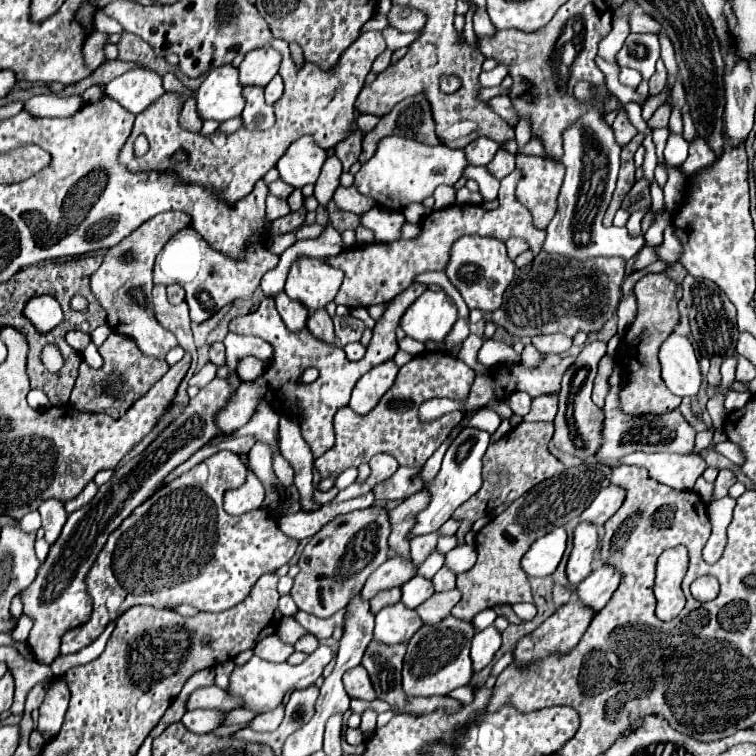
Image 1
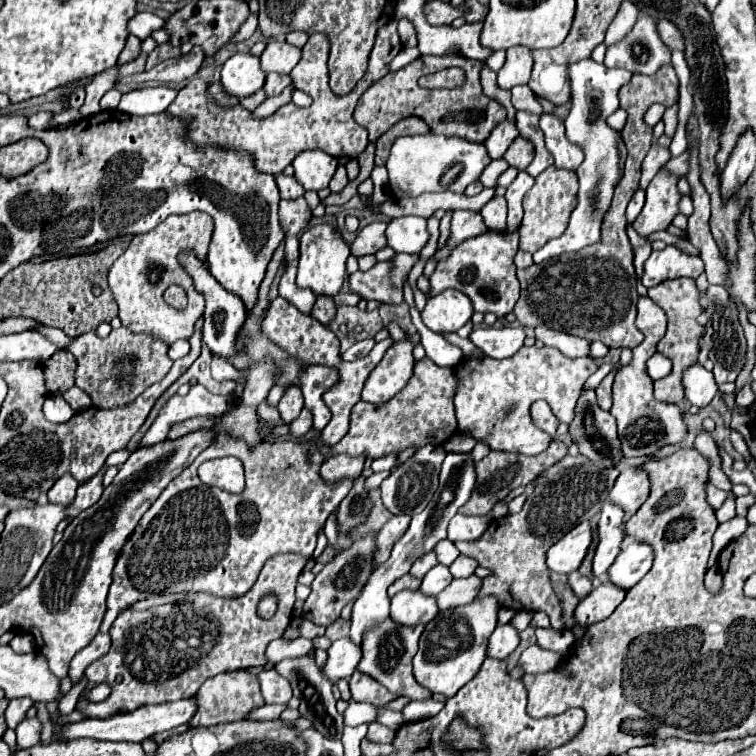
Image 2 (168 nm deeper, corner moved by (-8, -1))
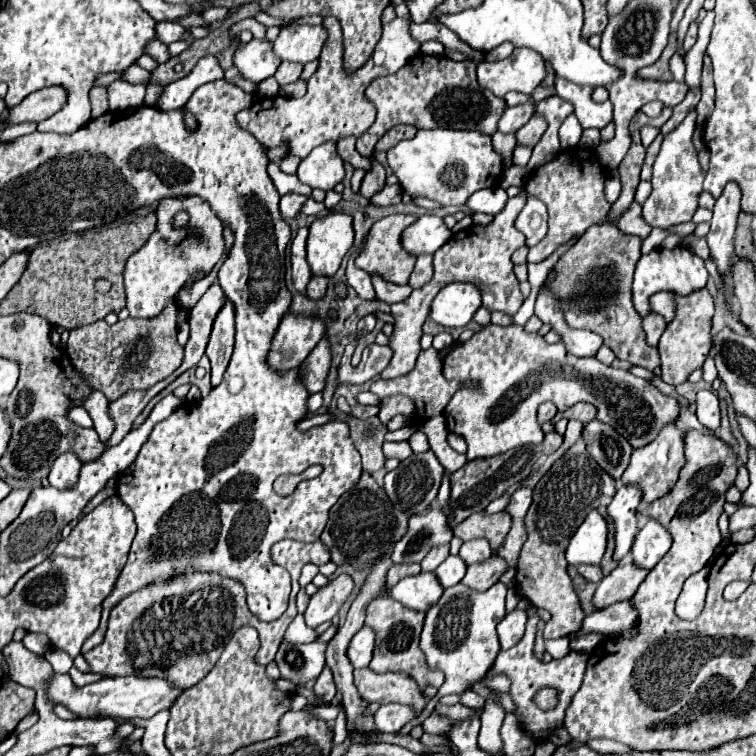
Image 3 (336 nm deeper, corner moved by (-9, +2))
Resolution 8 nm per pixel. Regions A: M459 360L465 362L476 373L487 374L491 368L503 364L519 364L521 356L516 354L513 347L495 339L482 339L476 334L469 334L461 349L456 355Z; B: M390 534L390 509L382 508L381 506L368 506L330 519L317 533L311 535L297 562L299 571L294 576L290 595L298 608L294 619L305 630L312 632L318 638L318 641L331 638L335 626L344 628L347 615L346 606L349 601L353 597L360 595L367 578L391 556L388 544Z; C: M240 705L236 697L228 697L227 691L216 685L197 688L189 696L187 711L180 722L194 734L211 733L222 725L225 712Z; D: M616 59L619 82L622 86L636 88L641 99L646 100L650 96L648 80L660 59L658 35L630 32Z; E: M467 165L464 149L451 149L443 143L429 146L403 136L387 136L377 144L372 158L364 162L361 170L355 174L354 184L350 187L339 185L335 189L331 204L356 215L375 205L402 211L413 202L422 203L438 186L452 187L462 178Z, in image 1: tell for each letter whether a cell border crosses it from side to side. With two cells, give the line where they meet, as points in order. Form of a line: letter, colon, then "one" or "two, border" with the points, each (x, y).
A: two, border (483, 340), (481, 347), (476, 353), (476, 358), (489, 369)
B: two, border (345, 607), (338, 609), (328, 617), (319, 617), (313, 613), (298, 610)
C: two, border (187, 711), (189, 709), (203, 708), (220, 710), (223, 713)
D: two, border (618, 68), (620, 66), (628, 66), (636, 69), (641, 74), (641, 80), (636, 88)
E: two, border (351, 185), (363, 195), (375, 204)

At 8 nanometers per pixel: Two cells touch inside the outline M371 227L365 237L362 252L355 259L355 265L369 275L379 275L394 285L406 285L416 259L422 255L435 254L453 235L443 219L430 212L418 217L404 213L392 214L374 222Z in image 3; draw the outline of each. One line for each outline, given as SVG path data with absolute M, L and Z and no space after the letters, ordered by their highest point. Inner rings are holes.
M428 212L424 216L416 217L416 221L402 232L401 246L407 254L417 259L422 255L435 254L452 235L440 216Z
M396 213L374 222L365 237L366 242L362 252L355 259L356 267L368 272L369 275L379 275L394 285L406 285L416 259L404 251L404 247L401 246L401 234L406 227L416 221L416 217L416 215Z

